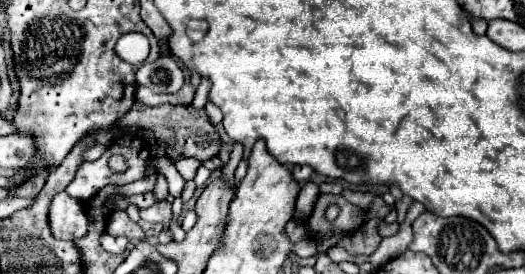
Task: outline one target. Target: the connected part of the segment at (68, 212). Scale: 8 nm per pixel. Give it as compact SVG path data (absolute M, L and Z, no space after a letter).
M58 193L52 201L52 207L50 207L50 229L54 233L56 239L78 239L78 237L84 237L88 233L88 217L86 217L86 211L82 207L80 201L74 201L68 193Z

